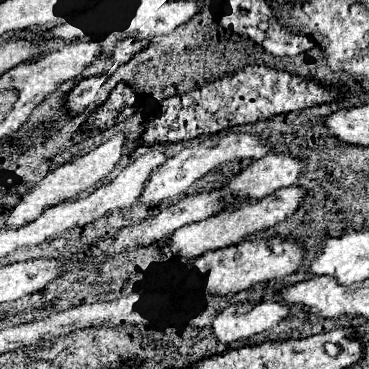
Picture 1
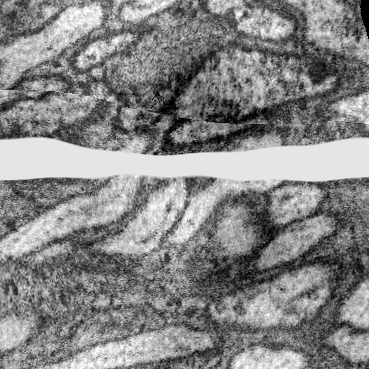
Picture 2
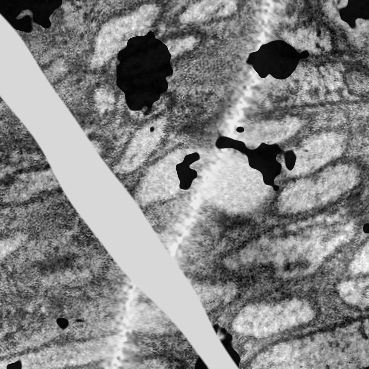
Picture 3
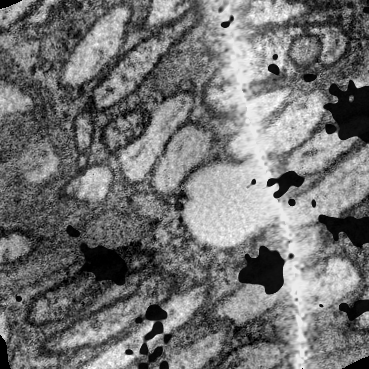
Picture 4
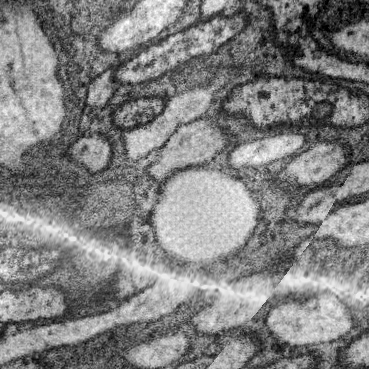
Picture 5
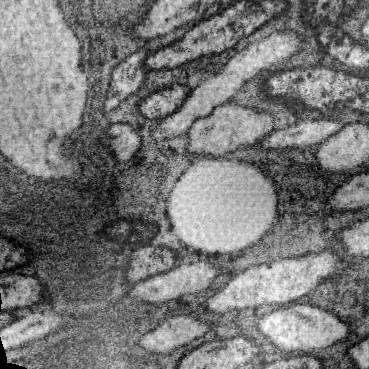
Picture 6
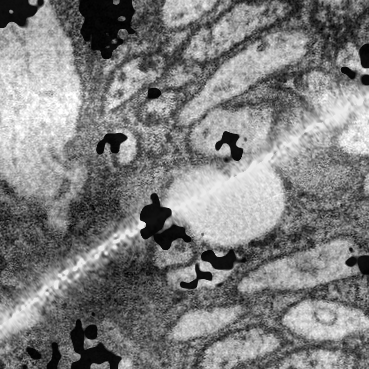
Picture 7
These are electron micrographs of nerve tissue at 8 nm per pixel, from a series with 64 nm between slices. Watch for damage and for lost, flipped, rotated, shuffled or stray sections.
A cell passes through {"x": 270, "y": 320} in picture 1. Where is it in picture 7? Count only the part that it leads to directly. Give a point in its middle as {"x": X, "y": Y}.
{"x": 318, "y": 321}

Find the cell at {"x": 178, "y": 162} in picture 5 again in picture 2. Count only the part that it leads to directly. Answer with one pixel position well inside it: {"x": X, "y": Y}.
{"x": 147, "y": 232}

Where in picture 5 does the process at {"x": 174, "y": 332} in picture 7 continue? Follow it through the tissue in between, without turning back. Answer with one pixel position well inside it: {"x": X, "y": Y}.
{"x": 163, "y": 350}

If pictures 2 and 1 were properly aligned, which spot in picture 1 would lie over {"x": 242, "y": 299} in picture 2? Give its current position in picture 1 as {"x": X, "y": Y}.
{"x": 233, "y": 256}

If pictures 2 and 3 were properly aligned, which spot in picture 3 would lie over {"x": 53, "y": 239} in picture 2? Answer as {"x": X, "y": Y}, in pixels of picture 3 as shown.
{"x": 14, "y": 252}

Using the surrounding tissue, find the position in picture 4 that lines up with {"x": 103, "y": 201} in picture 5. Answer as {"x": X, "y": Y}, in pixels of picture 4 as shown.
{"x": 127, "y": 221}

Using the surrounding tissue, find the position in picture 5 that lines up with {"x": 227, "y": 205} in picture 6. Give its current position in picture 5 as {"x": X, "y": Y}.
{"x": 210, "y": 213}

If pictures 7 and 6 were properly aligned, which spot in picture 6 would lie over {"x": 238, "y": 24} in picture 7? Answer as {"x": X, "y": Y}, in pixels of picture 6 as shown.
{"x": 247, "y": 18}

